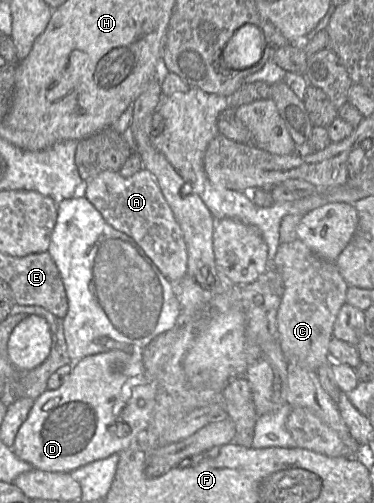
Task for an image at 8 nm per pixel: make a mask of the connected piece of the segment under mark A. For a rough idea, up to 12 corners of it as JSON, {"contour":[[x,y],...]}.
{"contour":[[103,171],[84,196],[172,283],[183,232],[157,180]]}

